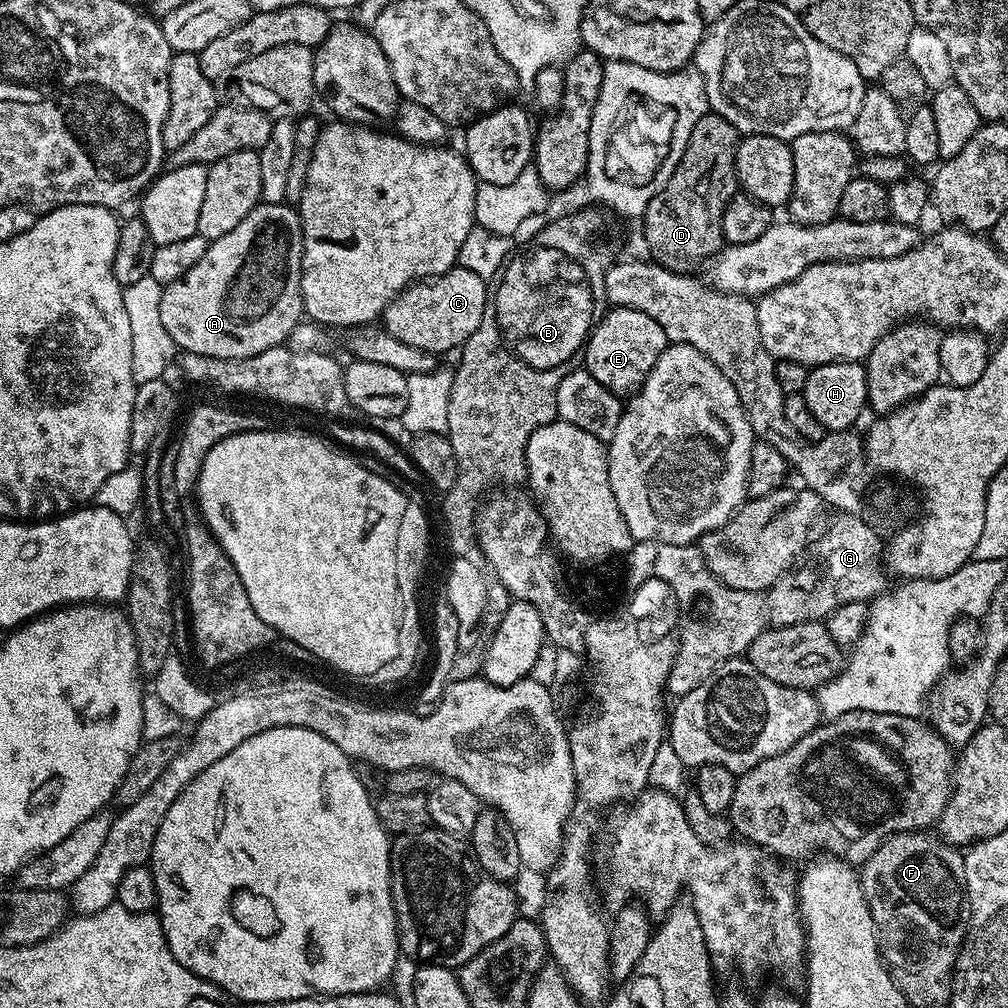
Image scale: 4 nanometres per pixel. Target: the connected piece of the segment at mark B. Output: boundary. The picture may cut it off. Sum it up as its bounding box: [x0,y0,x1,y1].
[492,246,595,369]

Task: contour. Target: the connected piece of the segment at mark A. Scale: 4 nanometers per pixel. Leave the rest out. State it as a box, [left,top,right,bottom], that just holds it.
[162,202,304,362]

